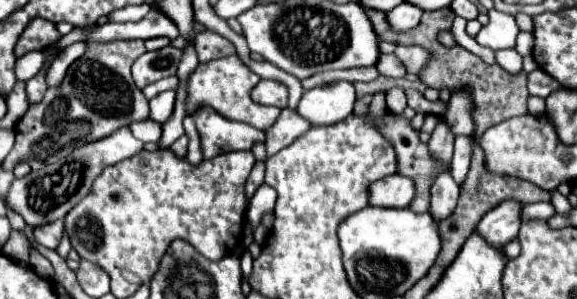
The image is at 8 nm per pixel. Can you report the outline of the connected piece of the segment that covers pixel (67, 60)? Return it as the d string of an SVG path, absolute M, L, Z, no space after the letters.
M78 42L78 44L72 44L68 48L64 48L50 64L48 72L46 72L46 84L48 86L58 86L62 80L64 80L64 74L68 70L68 66L72 62L76 62L76 58L80 58L84 54L84 48L86 44L84 42Z

